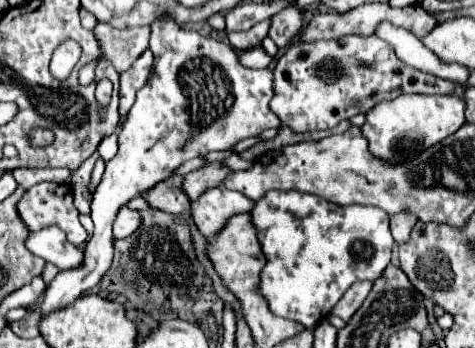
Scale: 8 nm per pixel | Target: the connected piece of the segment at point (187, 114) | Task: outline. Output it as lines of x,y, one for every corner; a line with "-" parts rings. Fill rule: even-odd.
170,20
152,24
150,50
154,54
150,78
136,94
136,102
118,134
120,150
106,164
104,178
94,192
92,222
96,228
86,242
86,268
62,270
50,282
40,306
42,316
70,306
100,282
112,264
114,218
132,198
172,176
186,160
216,150
230,150
248,136
258,136
268,128
280,128
278,116
268,106
274,94
272,68
250,70
238,62
230,44
182,30
178,24
170,24

